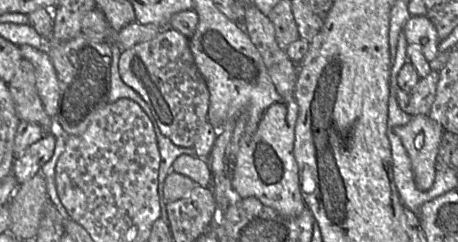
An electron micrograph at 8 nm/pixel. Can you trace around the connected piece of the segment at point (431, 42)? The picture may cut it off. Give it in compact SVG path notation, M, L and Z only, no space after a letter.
M411 16L404 24L404 36L408 44L416 45L428 62L433 61L440 51L437 30L424 16Z

